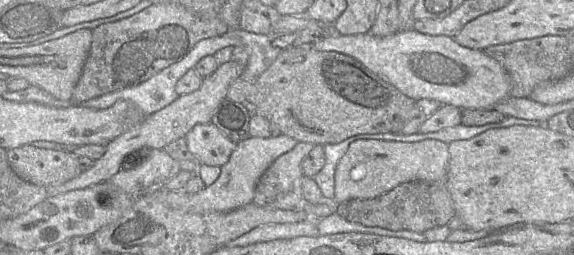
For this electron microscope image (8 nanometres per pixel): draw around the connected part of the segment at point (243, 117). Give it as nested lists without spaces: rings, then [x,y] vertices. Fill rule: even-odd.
[[[225,99],[213,114],[211,123],[233,143],[239,144],[250,137],[252,112],[248,104]]]

